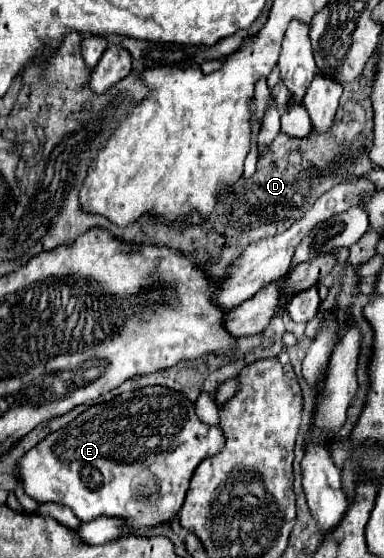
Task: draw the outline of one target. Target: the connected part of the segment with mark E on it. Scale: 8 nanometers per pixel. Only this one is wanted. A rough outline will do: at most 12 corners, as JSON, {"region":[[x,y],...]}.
{"region":[[151,385],[89,407],[17,467],[27,495],[133,533],[223,449]]}

